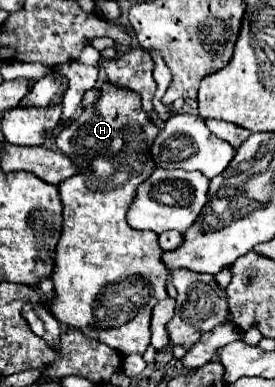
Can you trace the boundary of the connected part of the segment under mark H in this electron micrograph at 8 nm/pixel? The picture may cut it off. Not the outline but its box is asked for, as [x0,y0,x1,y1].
[49,82,171,356]

